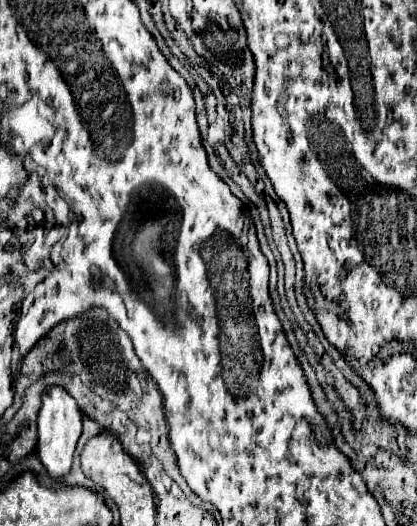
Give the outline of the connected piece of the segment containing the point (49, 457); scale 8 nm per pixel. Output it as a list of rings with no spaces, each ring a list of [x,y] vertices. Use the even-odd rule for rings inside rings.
[[[47,387],[41,395],[41,409],[37,417],[39,427],[39,441],[37,441],[37,455],[49,475],[63,477],[69,473],[73,463],[73,451],[81,437],[81,419],[83,413],[77,405],[77,401],[63,389],[63,387]]]

